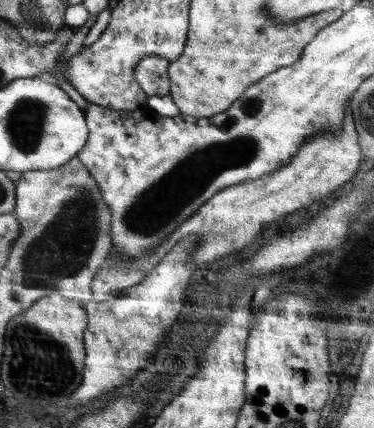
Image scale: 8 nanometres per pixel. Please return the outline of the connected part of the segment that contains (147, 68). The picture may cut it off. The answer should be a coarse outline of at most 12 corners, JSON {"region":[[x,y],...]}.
{"region":[[148,54],[134,67],[147,96],[168,96],[169,58]]}

